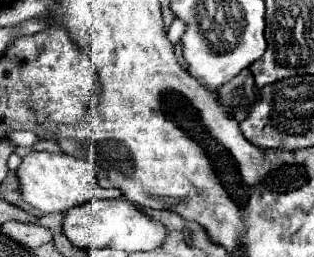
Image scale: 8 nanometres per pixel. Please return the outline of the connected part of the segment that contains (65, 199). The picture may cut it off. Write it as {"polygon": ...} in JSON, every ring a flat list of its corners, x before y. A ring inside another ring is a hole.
{"polygon":[[31,152,23,158,23,164,17,170,19,182,21,182,21,194,23,200,37,208,39,212,59,212,65,214,69,208,81,206,85,202,97,200,97,198,121,198,119,188,101,188,97,180,97,166,69,156,69,154,53,154,53,152]]}

